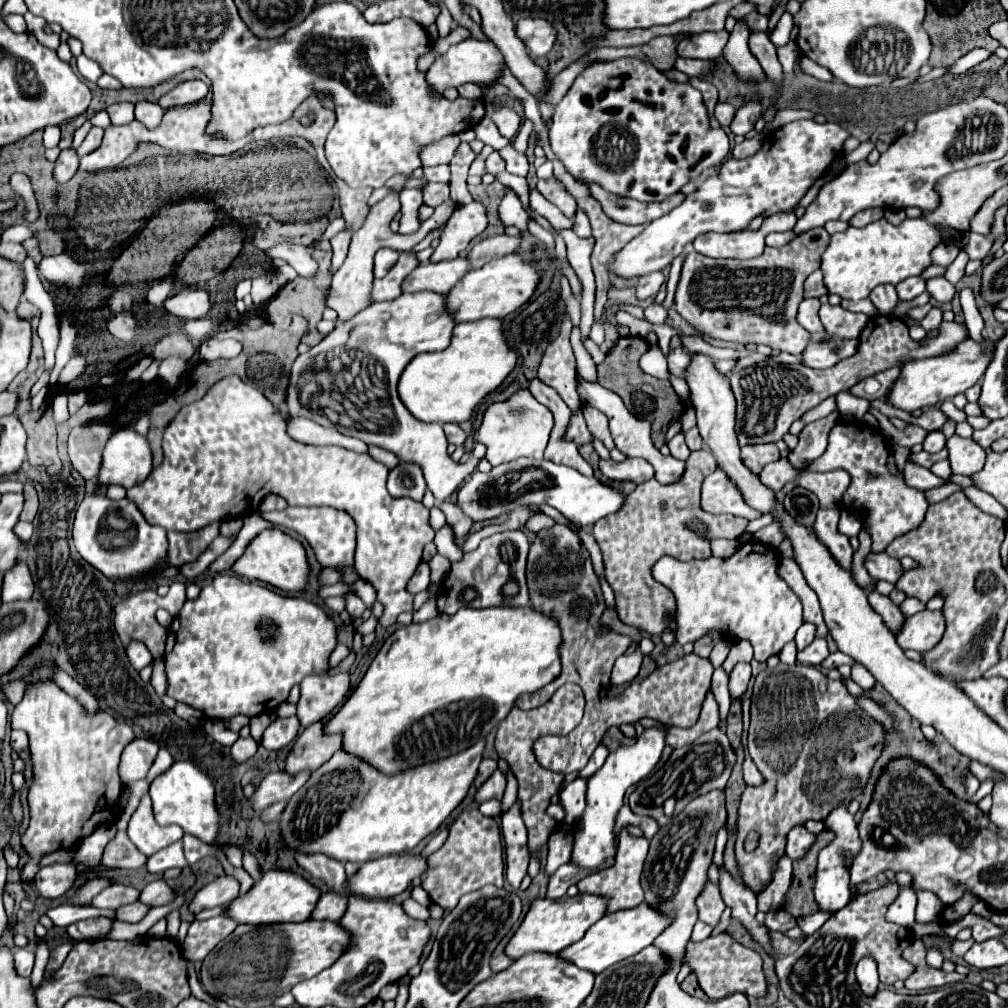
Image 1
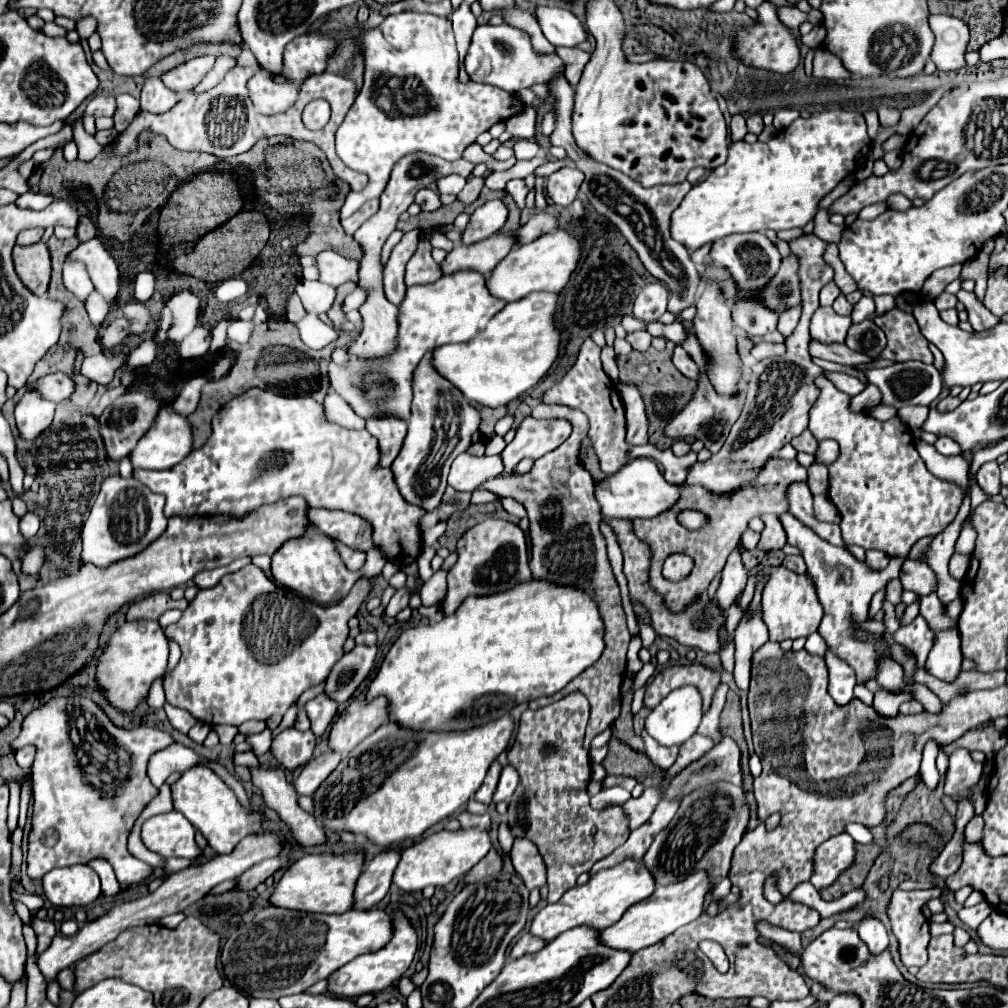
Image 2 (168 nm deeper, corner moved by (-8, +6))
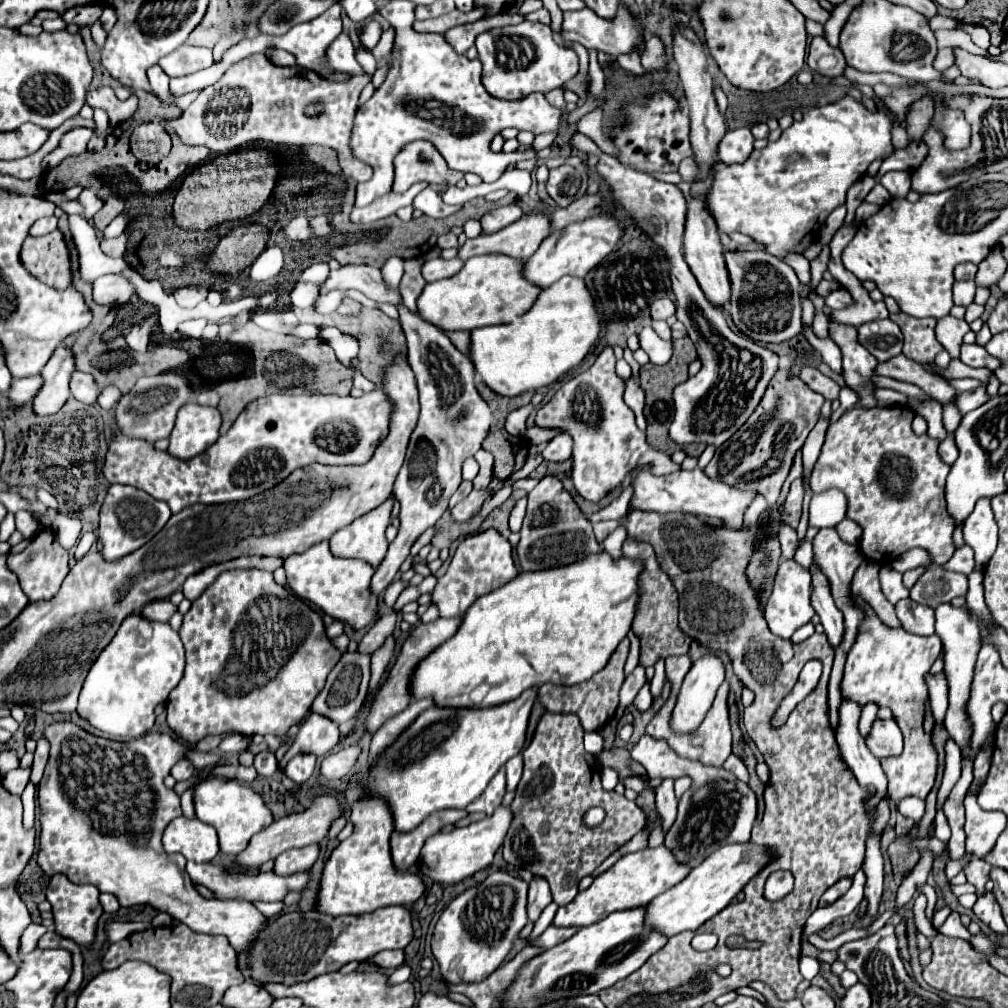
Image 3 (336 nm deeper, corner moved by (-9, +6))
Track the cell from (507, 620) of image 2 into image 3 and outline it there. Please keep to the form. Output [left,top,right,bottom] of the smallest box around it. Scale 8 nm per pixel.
[413,551,641,707]

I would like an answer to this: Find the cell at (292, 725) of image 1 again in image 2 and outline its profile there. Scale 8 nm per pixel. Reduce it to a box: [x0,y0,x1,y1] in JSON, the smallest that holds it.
[272,727,316,771]

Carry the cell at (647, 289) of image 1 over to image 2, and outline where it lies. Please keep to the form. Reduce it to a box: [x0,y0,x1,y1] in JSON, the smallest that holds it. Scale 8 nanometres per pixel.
[634,281,670,321]

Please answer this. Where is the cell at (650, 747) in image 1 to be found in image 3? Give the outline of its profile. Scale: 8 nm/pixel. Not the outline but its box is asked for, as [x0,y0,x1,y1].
[673,651,725,733]

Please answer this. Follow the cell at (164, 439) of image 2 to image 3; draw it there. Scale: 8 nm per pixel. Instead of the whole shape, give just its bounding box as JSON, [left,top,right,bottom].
[169,403,221,459]

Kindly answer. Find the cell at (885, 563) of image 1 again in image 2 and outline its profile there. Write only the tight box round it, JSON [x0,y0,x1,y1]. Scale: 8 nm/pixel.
[900,559,936,595]

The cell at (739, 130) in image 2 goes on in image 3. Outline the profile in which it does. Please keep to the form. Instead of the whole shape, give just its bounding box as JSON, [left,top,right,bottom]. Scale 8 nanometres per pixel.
[719,127,753,165]

